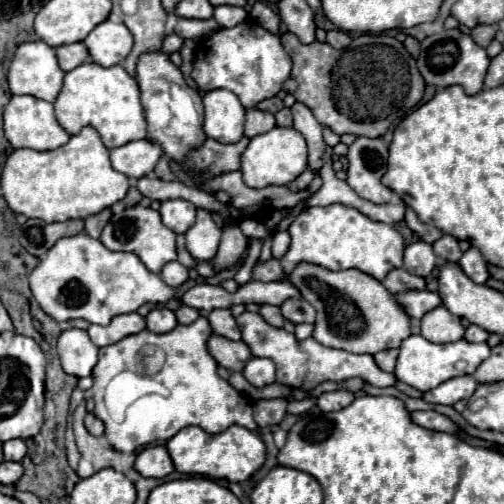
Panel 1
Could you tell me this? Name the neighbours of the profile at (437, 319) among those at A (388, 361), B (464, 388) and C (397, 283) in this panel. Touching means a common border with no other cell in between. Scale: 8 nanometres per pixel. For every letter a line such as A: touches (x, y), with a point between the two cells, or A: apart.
A: apart
B: apart
C: apart

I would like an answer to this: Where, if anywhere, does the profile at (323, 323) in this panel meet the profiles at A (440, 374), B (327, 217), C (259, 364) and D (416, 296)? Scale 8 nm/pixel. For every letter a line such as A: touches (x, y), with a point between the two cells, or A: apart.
A: touches (404, 339)
B: touches (335, 270)
C: apart
D: touches (401, 307)

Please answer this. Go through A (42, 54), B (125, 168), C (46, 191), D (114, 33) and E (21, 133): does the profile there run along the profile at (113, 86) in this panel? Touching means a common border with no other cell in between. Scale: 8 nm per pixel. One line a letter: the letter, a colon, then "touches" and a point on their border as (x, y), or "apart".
A: touches (61, 87)
B: touches (128, 142)
C: touches (97, 132)
D: touches (103, 65)
E: touches (58, 121)

